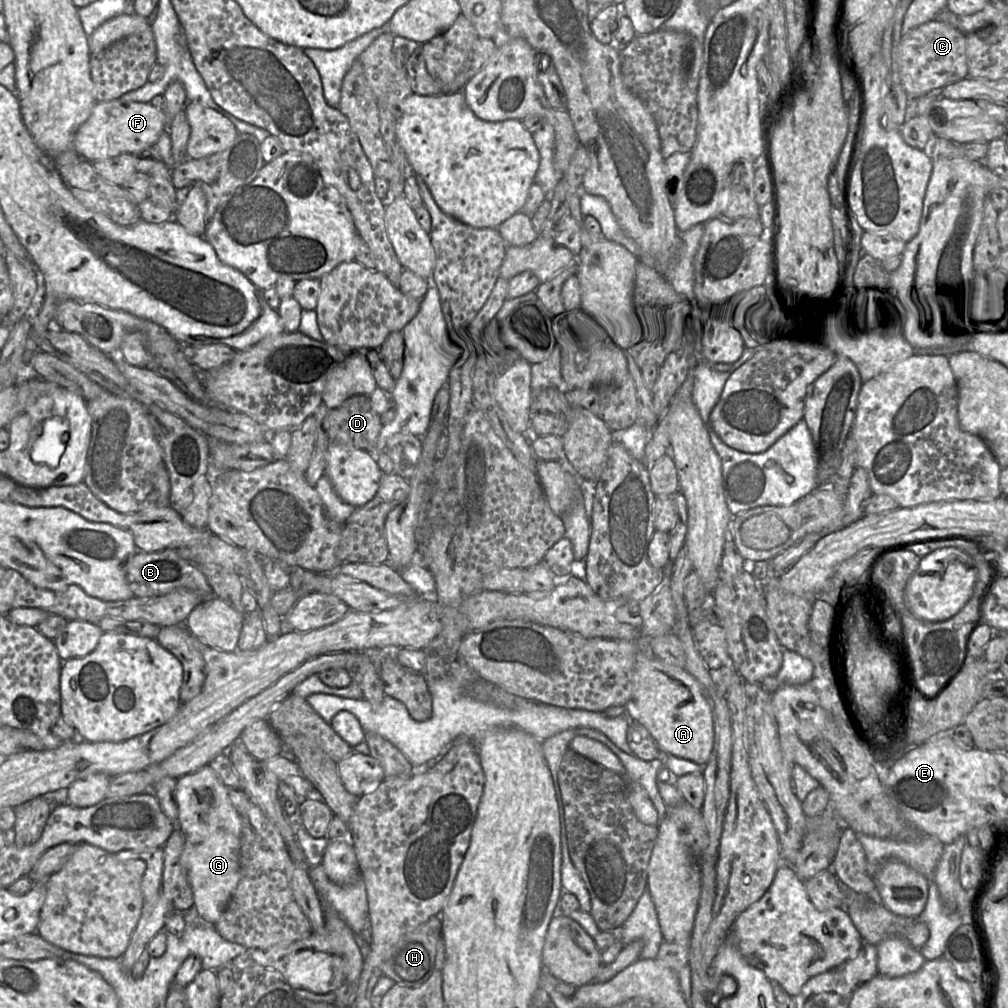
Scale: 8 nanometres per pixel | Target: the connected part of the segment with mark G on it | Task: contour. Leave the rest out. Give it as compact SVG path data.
M208 765L184 775L177 780L176 796L178 802L177 826L185 837L181 864L187 872L187 879L194 898L194 910L205 922L215 924L224 912L233 895L240 877L240 847L242 819L228 796L229 788L223 784L217 773Z

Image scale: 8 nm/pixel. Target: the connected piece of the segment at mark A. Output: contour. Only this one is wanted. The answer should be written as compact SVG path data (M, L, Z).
M636 650L634 684L631 697L625 704L626 715L631 721L645 726L658 745L662 755L674 755L704 765L714 745L714 722L705 689L686 670L666 663L656 657Z

